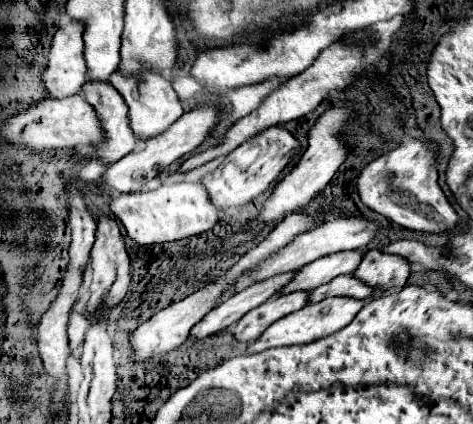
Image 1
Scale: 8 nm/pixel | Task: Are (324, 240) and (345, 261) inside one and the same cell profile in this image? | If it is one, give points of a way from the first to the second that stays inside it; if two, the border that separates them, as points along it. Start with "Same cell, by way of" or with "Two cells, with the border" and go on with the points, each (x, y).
Two cells, with the border (295, 272), (311, 264), (314, 260), (322, 259), (324, 256), (352, 250), (363, 251)

